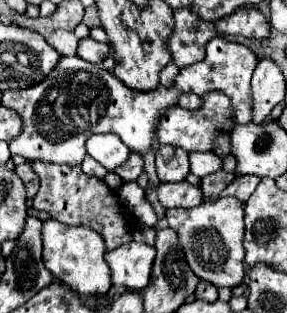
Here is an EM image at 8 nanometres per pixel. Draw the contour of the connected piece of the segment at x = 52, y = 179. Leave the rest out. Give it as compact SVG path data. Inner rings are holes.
M31 160L33 172L41 180L41 188L33 198L35 210L45 210L51 214L53 220L59 220L69 226L85 226L103 236L105 248L115 250L121 244L131 242L131 222L125 218L125 208L121 206L117 194L113 192L111 204L111 188L95 178L87 176L81 166L67 166L67 164L49 164L41 160Z

